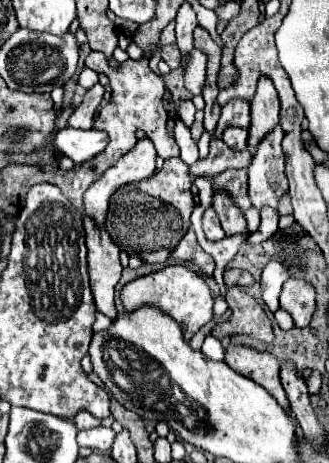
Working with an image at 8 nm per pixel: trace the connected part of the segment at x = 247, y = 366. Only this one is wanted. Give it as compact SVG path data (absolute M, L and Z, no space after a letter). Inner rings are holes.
M232 343L226 349L226 359L224 361L236 373L240 373L244 377L250 377L252 381L262 385L290 413L288 399L286 399L286 393L282 389L280 377L278 377L280 363L272 353L258 351L258 349L252 349L248 345Z

